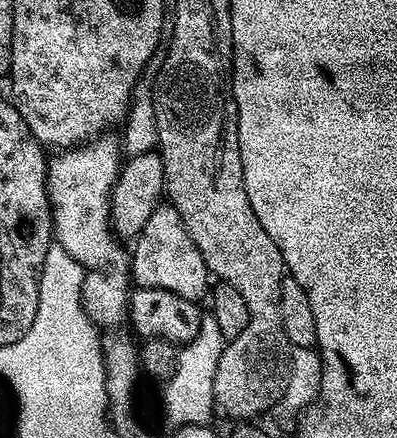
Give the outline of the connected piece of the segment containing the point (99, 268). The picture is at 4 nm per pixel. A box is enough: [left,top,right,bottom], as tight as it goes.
[46,135,132,330]

